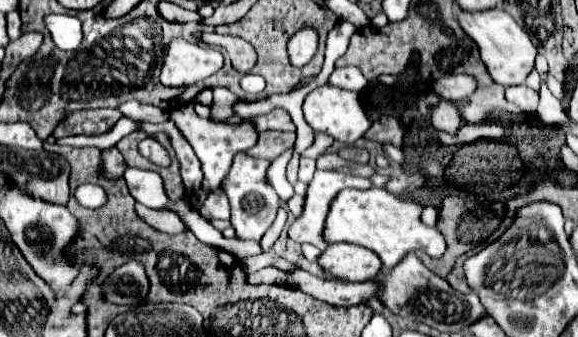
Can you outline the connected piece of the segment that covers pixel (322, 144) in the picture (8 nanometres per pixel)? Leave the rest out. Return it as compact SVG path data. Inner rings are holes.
M317 133L315 135L315 141L313 141L313 145L303 153L303 155L307 155L307 157L311 157L311 159L319 159L329 147L333 145L333 139L331 139L331 135L325 135L325 133Z

